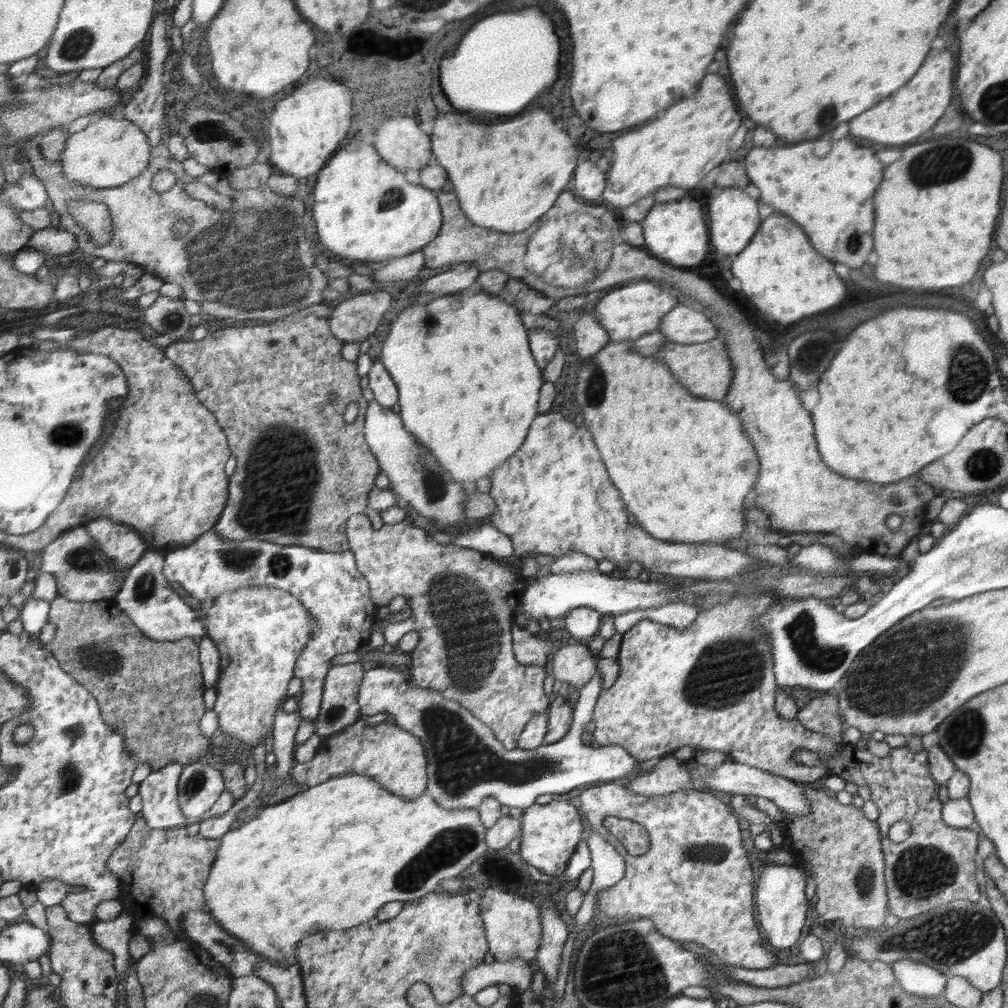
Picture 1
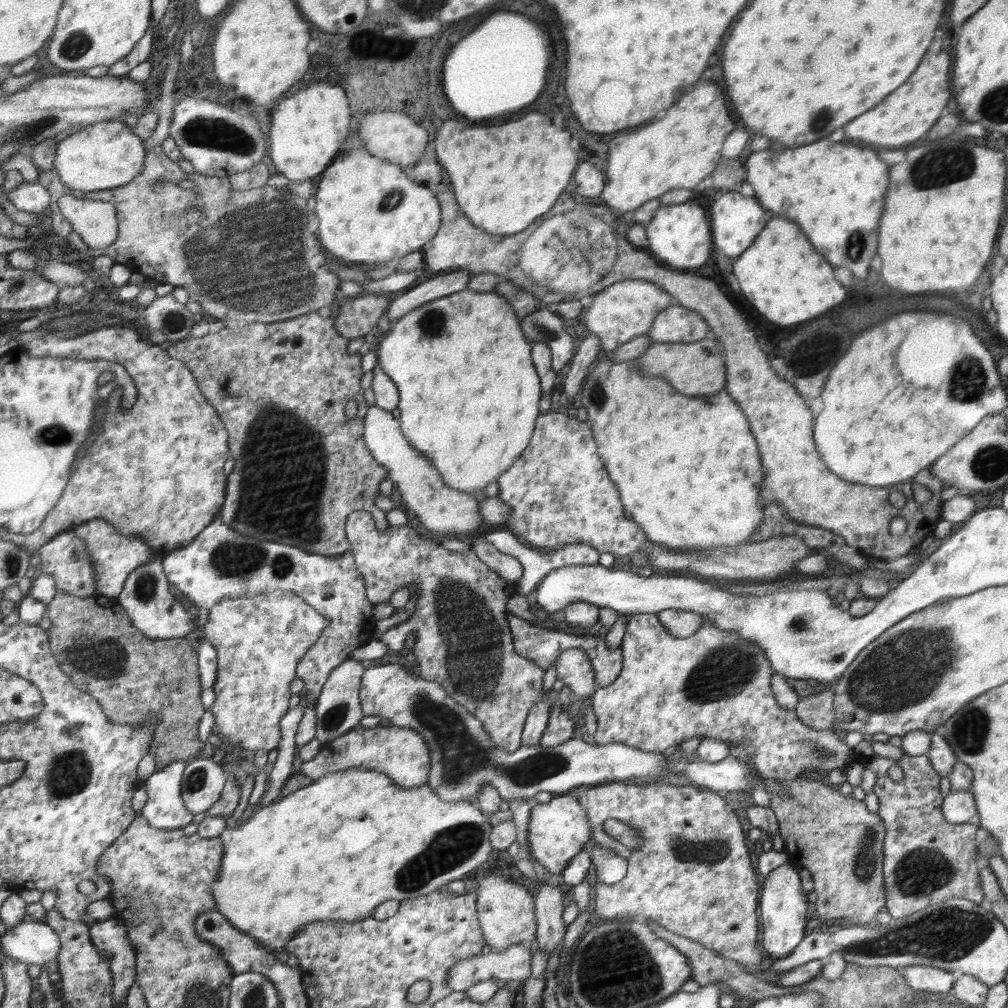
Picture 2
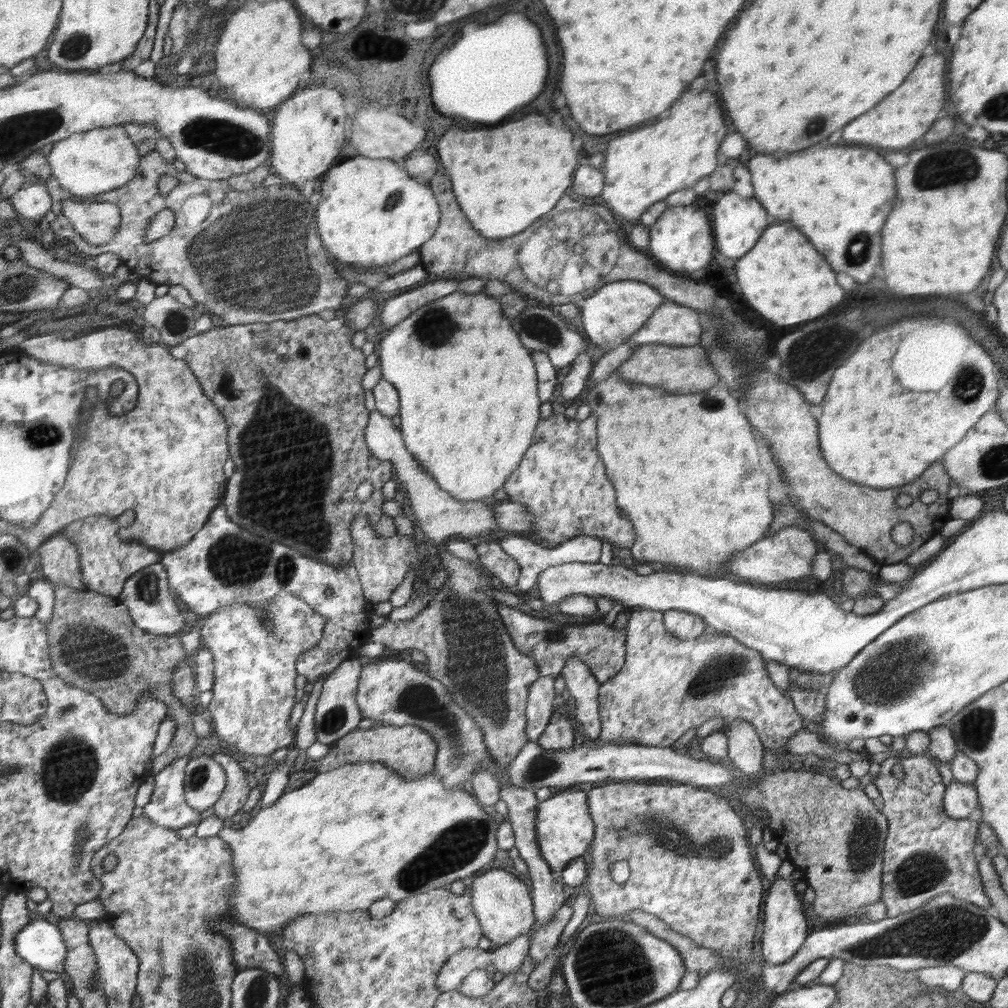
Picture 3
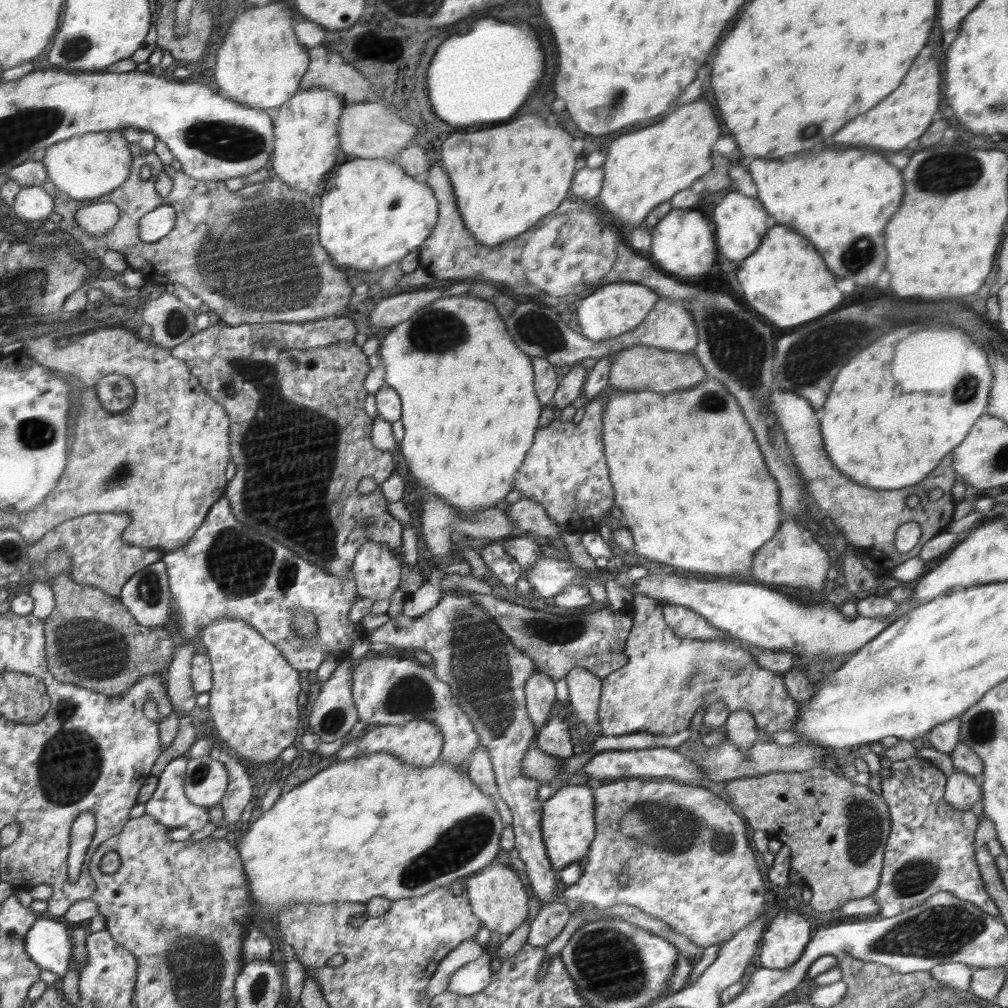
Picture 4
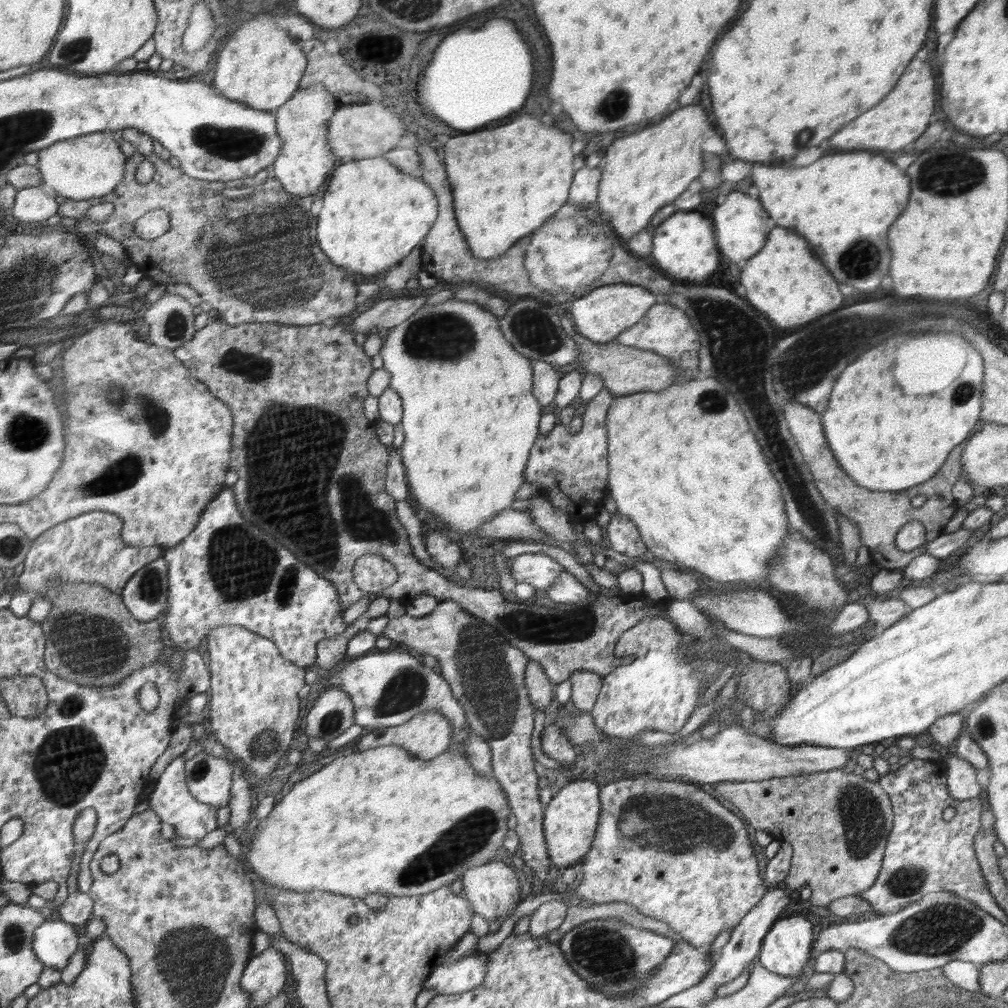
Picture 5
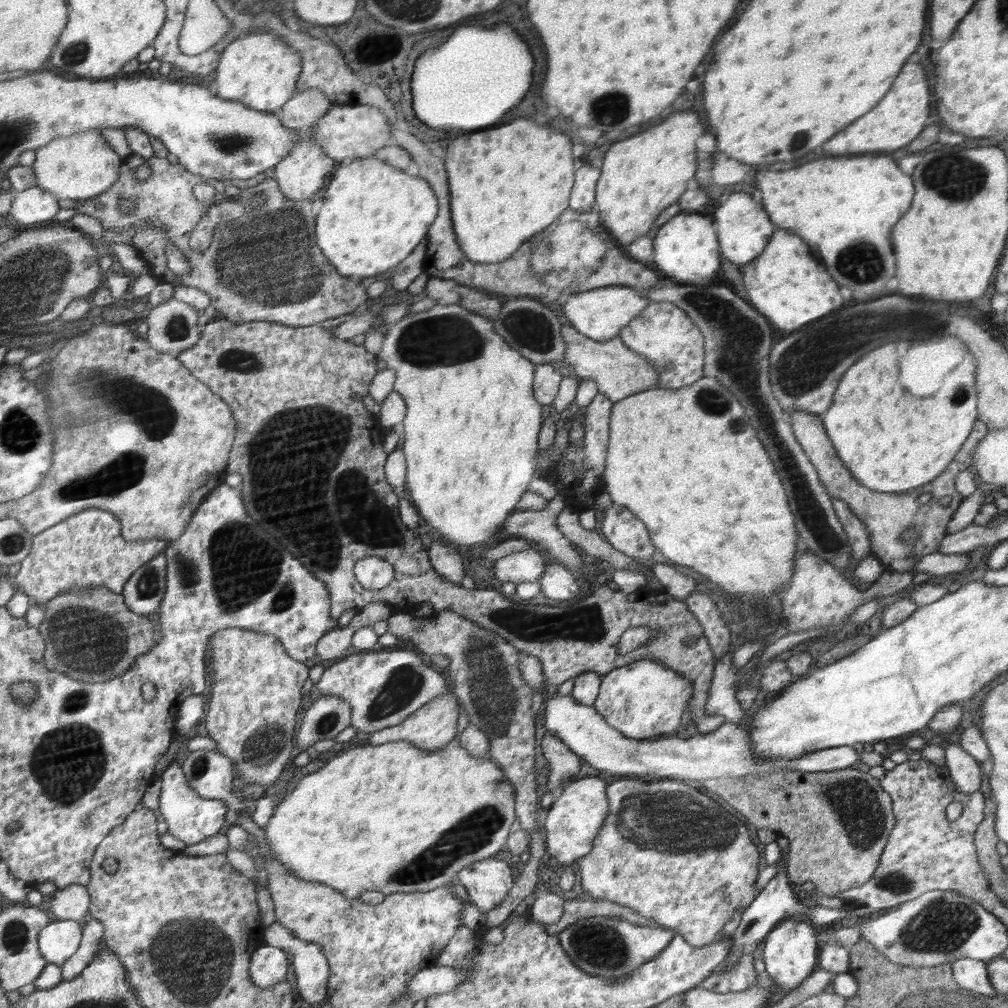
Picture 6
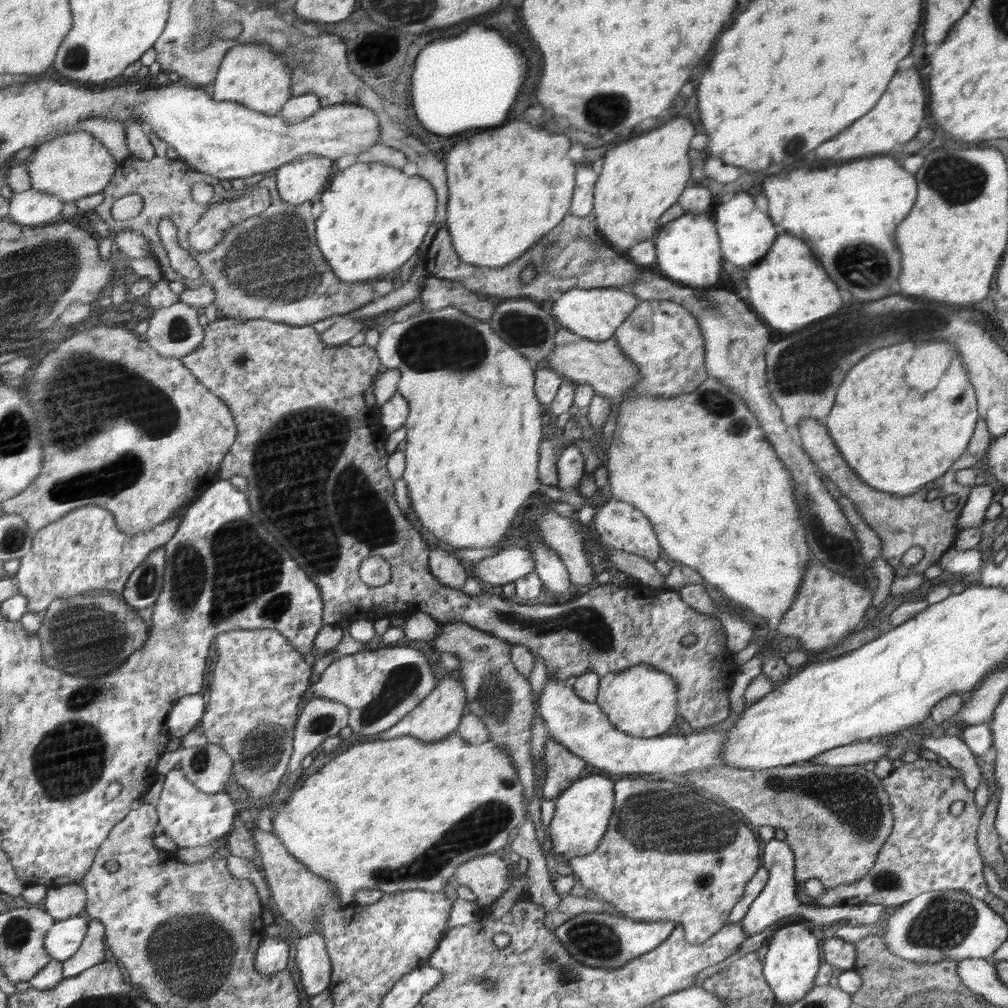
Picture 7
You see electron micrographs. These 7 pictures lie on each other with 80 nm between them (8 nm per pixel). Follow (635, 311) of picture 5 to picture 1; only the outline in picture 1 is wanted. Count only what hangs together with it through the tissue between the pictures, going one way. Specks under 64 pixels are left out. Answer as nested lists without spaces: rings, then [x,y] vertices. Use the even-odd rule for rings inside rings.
[[[634,282],[628,286],[616,286],[610,292],[604,292],[594,304],[594,312],[599,323],[607,330],[610,341],[620,339],[637,340],[642,335],[658,330],[662,320],[675,306],[680,304],[678,296],[670,290],[660,288],[654,282]]]

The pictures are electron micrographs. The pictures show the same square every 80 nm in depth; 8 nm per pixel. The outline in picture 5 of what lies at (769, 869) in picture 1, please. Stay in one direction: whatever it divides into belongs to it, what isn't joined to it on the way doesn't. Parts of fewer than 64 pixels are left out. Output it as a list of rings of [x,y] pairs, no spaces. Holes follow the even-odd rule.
[[[799,914],[785,915],[773,924],[772,930],[765,937],[761,951],[757,955],[758,963],[769,972],[778,974],[782,978],[798,978],[813,957],[814,936],[812,924]]]

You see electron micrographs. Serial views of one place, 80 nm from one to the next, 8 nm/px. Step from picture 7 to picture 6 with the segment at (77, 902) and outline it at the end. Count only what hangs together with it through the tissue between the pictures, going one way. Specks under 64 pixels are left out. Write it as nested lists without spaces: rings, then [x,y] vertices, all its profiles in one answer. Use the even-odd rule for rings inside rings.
[[[73,884],[54,894],[51,913],[56,920],[87,921],[92,903],[93,897],[87,885]]]

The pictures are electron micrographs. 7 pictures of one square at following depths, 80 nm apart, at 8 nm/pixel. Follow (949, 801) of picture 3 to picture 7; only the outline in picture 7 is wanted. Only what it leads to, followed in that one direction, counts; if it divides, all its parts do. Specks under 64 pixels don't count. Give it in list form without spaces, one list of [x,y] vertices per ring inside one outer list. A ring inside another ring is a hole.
[[[942,736],[939,738],[922,739],[917,745],[924,749],[932,750],[937,755],[945,758],[950,766],[961,775],[963,783],[968,790],[978,788],[981,772],[973,752],[966,746],[963,739],[956,736]]]

